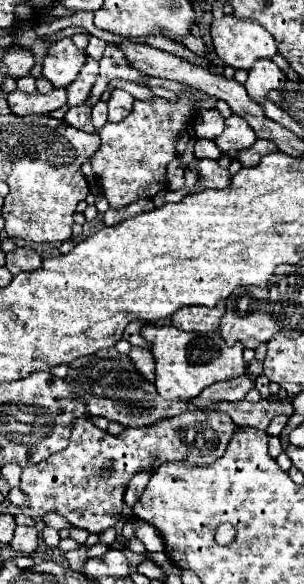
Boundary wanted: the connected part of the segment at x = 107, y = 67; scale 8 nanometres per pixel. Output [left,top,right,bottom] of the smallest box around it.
[92,45,145,103]

